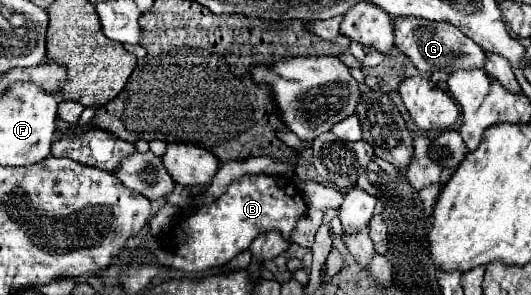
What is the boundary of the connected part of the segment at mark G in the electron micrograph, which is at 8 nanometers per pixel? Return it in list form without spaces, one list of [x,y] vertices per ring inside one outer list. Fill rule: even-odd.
[[[398,16],[394,18],[394,34],[396,34],[396,48],[404,52],[420,72],[456,72],[456,70],[484,70],[484,50],[476,46],[466,34],[456,30],[456,26],[448,22],[432,22],[414,16]]]

